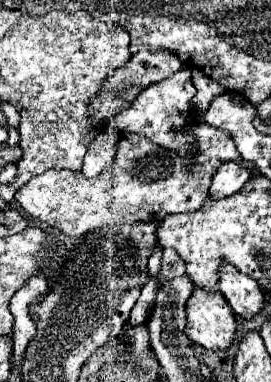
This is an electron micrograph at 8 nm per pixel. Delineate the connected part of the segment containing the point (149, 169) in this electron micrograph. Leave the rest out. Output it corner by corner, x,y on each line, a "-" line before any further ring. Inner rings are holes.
204,122
192,126
192,132
200,150
194,160
196,166
192,174
176,152
164,150
140,134
122,132
116,142
116,156
100,176
84,178
82,172
48,170
24,184
16,192
16,200
26,214
62,230
68,236
84,236
104,224
148,222
160,220
164,214
172,212
194,212
208,196
216,168
224,160
242,158
236,152
232,138
224,136
224,132
216,132
216,128
208,128

